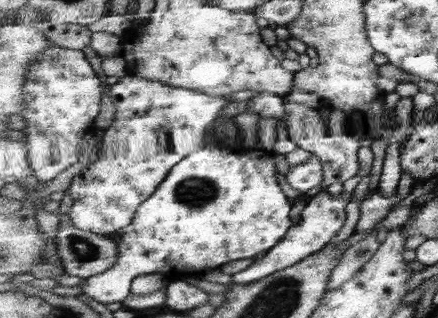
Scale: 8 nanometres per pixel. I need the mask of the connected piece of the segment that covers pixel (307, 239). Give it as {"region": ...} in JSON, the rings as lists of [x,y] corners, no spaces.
{"region":[[[360,146],[360,149],[358,149],[358,159],[360,159],[362,171],[358,173],[358,177],[352,177],[352,179],[342,183],[344,191],[340,195],[330,195],[324,189],[307,200],[300,214],[301,219],[286,233],[285,238],[272,247],[262,258],[254,260],[246,269],[232,275],[232,282],[250,285],[250,283],[260,281],[260,279],[264,279],[268,275],[286,269],[286,267],[292,267],[300,263],[303,259],[310,257],[313,253],[318,253],[325,245],[328,245],[338,235],[338,231],[344,227],[344,223],[346,223],[346,203],[350,201],[350,195],[354,187],[370,170],[373,159],[370,147]]]}

